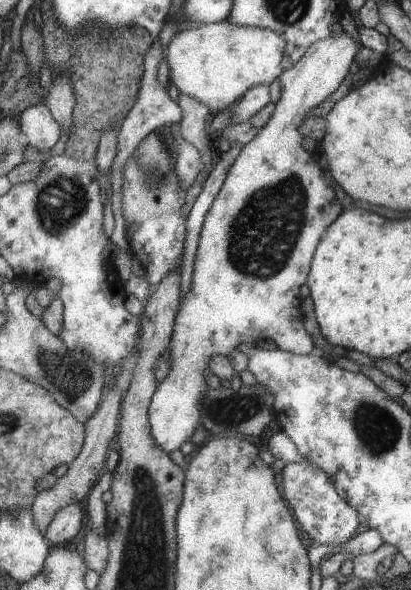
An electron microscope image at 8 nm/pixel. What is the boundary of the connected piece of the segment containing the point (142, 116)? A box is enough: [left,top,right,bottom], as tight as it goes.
[110,38,182,194]

